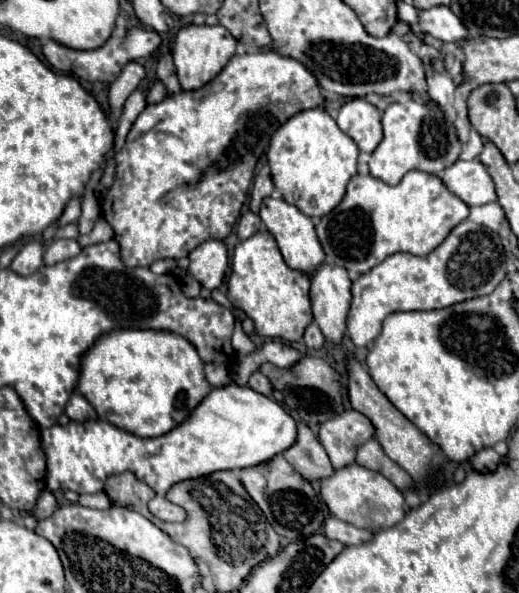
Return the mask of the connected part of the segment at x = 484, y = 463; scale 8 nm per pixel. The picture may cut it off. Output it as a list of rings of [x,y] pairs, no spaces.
[[[483,448],[483,450],[475,452],[475,454],[469,458],[469,462],[473,464],[475,470],[487,472],[487,470],[495,470],[495,466],[497,466],[499,462],[503,462],[503,456],[499,456],[493,448]]]

